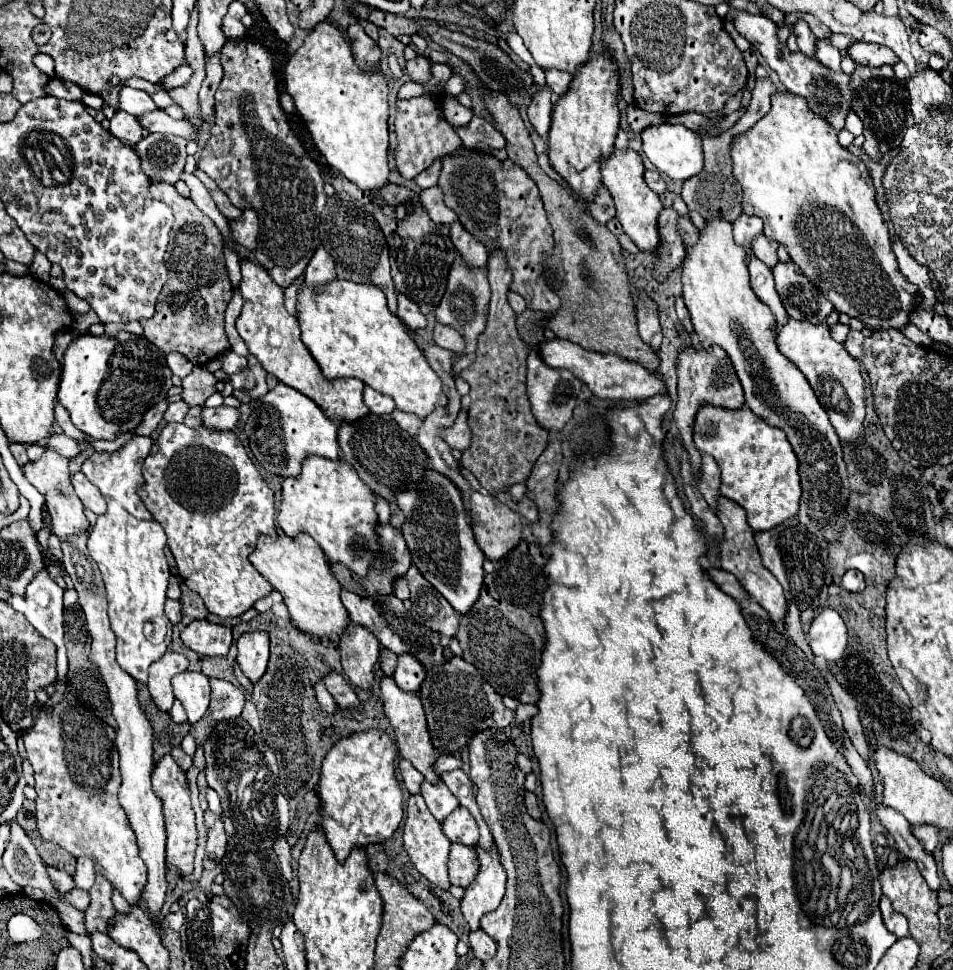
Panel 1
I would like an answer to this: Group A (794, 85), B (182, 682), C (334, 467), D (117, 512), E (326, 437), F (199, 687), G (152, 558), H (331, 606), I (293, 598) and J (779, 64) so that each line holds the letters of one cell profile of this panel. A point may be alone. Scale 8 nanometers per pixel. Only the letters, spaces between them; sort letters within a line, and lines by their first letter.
A J
B F
C
D G
E
H I

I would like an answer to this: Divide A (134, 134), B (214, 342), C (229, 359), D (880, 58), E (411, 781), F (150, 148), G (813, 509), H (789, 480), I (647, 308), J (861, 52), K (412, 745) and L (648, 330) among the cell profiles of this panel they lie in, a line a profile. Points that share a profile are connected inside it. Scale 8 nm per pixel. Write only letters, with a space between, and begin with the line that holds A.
A
B
C
D J
E
F
G
H
I L
K

